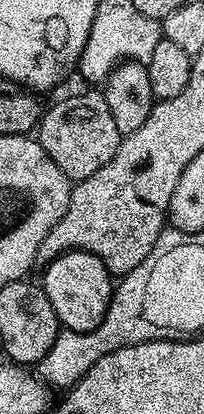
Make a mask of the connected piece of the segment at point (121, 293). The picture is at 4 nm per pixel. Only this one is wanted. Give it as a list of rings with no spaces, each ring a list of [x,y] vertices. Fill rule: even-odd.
[[[124,276],[120,278],[120,281],[114,286],[107,313],[94,331],[63,329],[57,334],[55,345],[51,345],[51,349],[41,358],[39,364],[39,374],[50,388],[68,389],[89,372],[91,365],[95,365],[95,361],[107,357],[107,353],[115,353],[115,349],[120,347],[139,345],[153,339],[153,327],[145,327],[145,319],[141,319],[141,309],[137,309],[135,301],[131,303],[131,291],[135,291],[133,283],[135,283],[133,277],[131,279]],[[121,303],[123,303],[123,315],[121,315]]]

